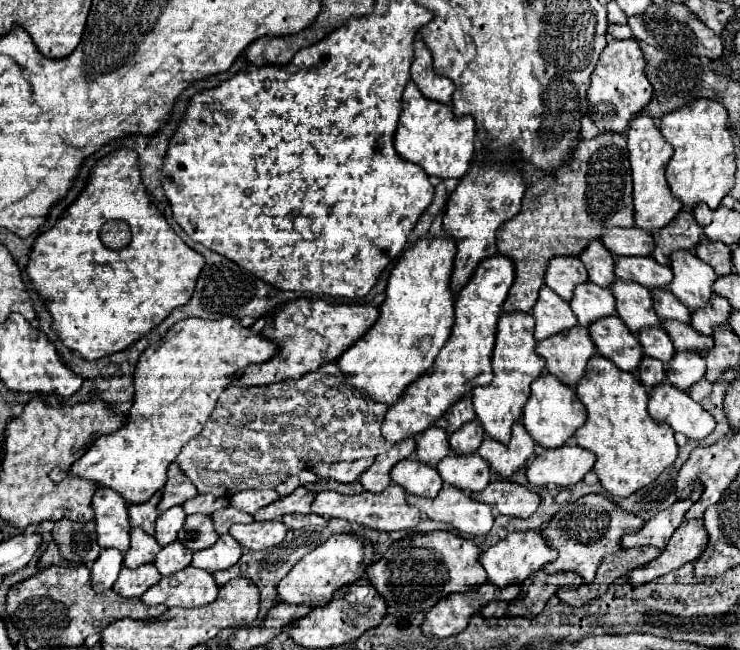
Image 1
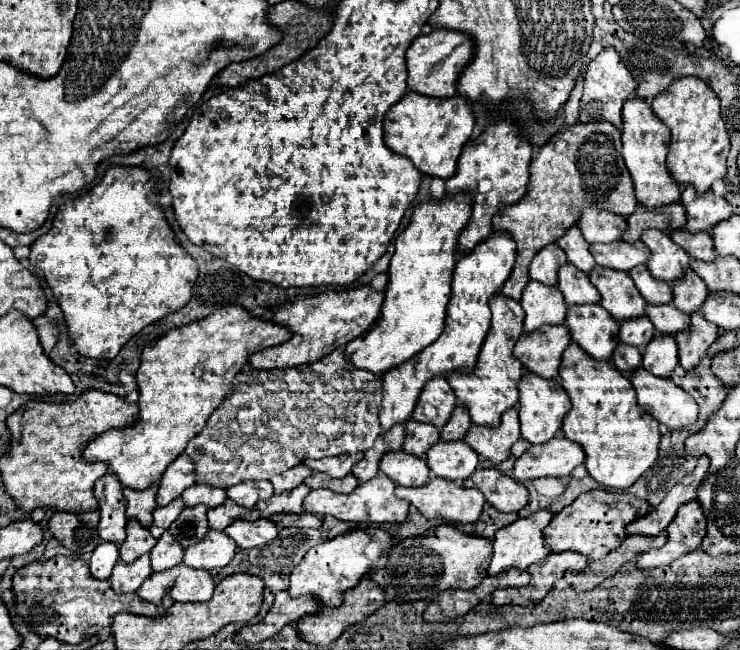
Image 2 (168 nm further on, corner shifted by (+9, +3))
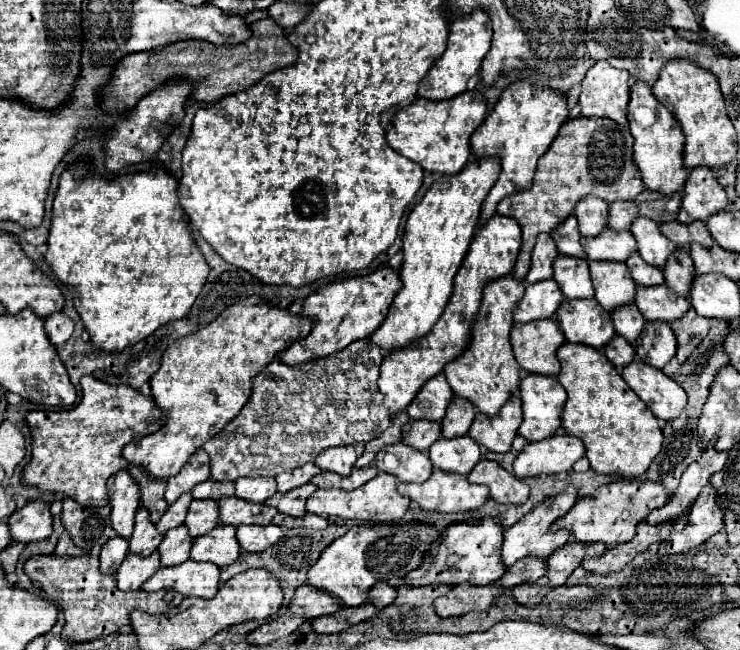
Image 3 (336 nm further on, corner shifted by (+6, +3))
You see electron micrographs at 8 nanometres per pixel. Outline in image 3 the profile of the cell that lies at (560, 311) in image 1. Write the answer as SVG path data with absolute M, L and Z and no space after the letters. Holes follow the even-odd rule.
M541 280L525 286L525 294L519 302L519 310L515 310L513 318L517 324L527 324L531 320L553 318L555 310L563 302L563 294L555 280Z

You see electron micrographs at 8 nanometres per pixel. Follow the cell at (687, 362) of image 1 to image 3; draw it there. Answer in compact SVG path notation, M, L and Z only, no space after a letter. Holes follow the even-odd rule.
M647 322L645 332L651 332L653 342L649 348L645 348L643 342L639 342L637 344L637 356L645 364L661 370L675 356L675 348L677 348L675 334L667 322Z

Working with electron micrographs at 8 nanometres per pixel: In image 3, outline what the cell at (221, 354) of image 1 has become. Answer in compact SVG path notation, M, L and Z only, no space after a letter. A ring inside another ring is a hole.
M253 295L227 308L215 322L199 332L167 346L159 370L151 376L151 396L165 422L159 432L127 444L123 458L131 466L143 468L151 480L175 476L191 454L239 414L249 400L251 378L257 376L277 352L305 338L311 332L311 324L311 320L269 306L261 297Z

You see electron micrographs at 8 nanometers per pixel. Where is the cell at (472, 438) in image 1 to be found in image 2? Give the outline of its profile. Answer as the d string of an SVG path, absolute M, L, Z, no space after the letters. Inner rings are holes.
M456 406L454 412L452 412L452 416L450 416L450 420L448 420L446 426L442 428L440 438L442 438L442 440L462 440L464 434L468 432L470 424L472 424L472 422L470 422L468 410L466 410L464 406Z

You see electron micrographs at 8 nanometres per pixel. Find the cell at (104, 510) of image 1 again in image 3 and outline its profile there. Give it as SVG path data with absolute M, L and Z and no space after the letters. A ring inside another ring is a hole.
M127 470L113 474L107 480L107 494L111 504L111 524L121 538L133 532L133 518L139 506L139 488Z

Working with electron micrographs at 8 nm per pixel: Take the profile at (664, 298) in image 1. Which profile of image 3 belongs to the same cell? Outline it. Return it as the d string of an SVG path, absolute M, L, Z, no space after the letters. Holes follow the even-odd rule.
M631 254L631 258L627 258L625 262L631 270L631 276L635 280L637 286L659 286L659 284L665 284L665 278L663 278L663 272L647 262L643 262L643 258L639 258L639 254Z

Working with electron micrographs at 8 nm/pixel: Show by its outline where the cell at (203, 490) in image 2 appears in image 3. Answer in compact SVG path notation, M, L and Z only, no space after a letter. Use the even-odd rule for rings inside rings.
M205 480L203 484L195 486L191 490L195 500L219 500L223 496L233 496L235 488L231 482L215 482L215 480Z

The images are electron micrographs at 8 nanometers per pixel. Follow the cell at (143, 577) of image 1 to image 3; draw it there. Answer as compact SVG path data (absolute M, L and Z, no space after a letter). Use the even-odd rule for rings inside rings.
M153 552L151 556L135 556L127 554L123 564L117 570L117 584L123 592L135 592L141 588L145 580L149 580L159 568L159 552Z

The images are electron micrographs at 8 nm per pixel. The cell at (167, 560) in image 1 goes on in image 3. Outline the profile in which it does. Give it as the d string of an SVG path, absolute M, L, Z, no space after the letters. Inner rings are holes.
M177 526L177 528L169 530L163 536L163 542L159 544L161 566L175 566L175 564L189 560L191 542L193 542L193 538L189 536L185 526Z

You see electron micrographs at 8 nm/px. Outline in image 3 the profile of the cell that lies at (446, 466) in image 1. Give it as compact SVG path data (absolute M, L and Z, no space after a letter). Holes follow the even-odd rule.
M469 436L459 438L439 438L429 448L429 458L433 462L433 468L443 472L455 472L461 476L467 476L473 466L479 462L481 452L479 444Z

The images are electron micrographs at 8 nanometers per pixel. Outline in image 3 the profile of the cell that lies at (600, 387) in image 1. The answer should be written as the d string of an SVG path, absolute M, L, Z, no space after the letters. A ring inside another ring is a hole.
M565 342L557 350L557 358L561 362L559 382L569 394L561 424L567 434L583 440L591 468L597 474L619 476L625 480L643 476L663 444L663 432L657 418L643 406L643 400L627 386L603 352L593 350L591 346Z

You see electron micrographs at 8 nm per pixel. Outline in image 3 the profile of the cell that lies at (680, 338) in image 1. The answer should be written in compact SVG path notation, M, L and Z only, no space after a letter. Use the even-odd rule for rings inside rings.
M653 286L653 288L637 288L635 306L641 310L645 320L649 322L673 322L687 314L691 308L689 300L675 294L669 286Z

